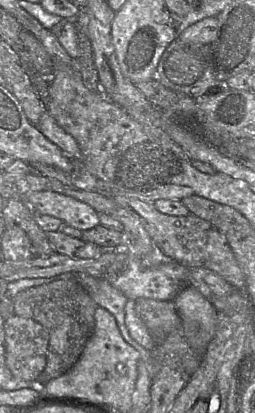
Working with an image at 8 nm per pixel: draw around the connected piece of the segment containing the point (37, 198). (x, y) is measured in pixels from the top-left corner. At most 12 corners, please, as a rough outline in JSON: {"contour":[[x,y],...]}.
{"contour":[[39,191],[24,202],[81,231],[100,224],[92,207]]}

